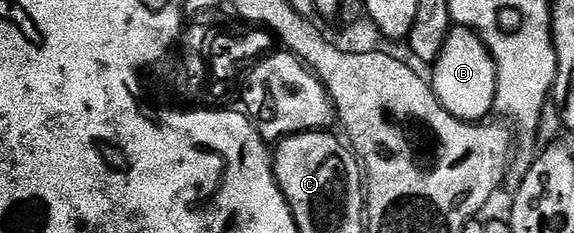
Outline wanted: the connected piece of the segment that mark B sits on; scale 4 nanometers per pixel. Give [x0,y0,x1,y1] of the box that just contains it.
[430,27,496,123]

